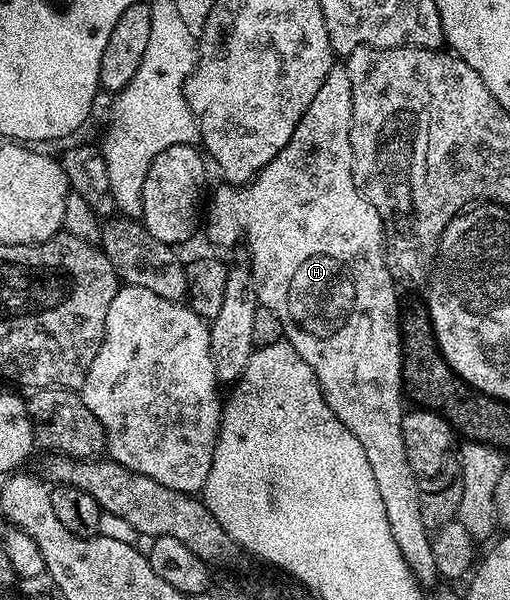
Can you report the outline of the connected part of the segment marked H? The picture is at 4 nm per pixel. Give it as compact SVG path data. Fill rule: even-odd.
M335 64L330 67L324 84L320 84L320 92L316 92L312 104L308 104L308 112L304 112L304 116L300 116L300 124L296 124L296 132L292 132L292 140L288 140L288 144L284 144L281 152L258 173L258 177L241 188L229 184L222 184L217 187L214 194L216 204L213 205L212 225L209 226L208 234L211 236L211 243L215 247L218 247L221 242L233 241L235 235L244 239L244 249L246 248L247 252L250 253L248 269L254 279L254 291L258 293L259 303L279 318L280 324L283 325L285 341L289 342L294 351L305 360L308 368L312 368L312 372L318 381L318 387L322 389L322 398L326 402L327 408L338 417L343 428L352 432L352 436L356 436L356 440L360 440L364 456L368 460L369 467L372 468L372 477L376 479L376 488L380 491L380 500L384 500L384 512L388 516L392 536L396 540L408 568L414 573L414 577L423 584L429 584L433 578L439 577L439 572L432 560L432 544L430 543L432 534L428 529L426 519L422 517L422 502L420 497L418 498L420 479L417 474L412 472L404 452L404 436L402 435L402 416L404 413L404 405L402 406L402 398L404 402L402 331L400 329L400 313L398 314L398 294L394 291L396 289L394 275L391 274L390 267L386 265L382 218L378 214L378 209L366 201L358 183L354 181L354 157L350 143L351 124L352 80L348 80L345 65Z

